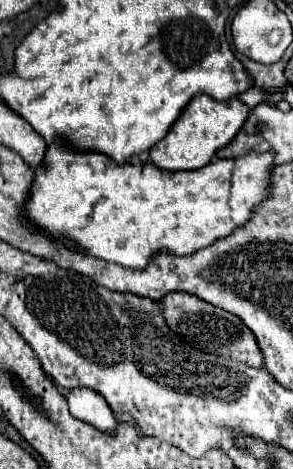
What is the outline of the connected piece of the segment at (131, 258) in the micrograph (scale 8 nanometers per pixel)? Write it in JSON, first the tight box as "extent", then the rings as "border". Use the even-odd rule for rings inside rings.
{"extent":[22,141,272,269],"border":[[[54,141],[54,145],[46,149],[44,165],[34,171],[22,215],[36,231],[64,243],[68,249],[78,249],[86,255],[120,263],[128,269],[144,269],[162,251],[170,255],[190,255],[244,225],[262,197],[268,197],[270,169],[272,153],[250,151],[244,157],[212,159],[202,169],[174,173],[160,171],[152,163],[116,165],[116,161],[104,157],[102,153],[76,153],[64,143]]]}

